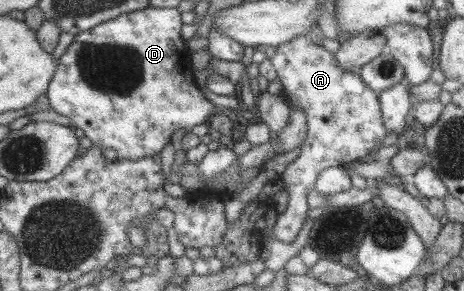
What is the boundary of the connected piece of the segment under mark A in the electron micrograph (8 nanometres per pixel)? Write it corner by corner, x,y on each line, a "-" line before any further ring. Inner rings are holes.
309,32
295,35
290,41
277,45
270,62
276,70
277,80
281,82
282,91
286,92
286,103
289,110
301,109
307,125
306,137
299,146
297,158
291,161
279,176
283,188
288,192
285,211
276,216
276,221
271,228
271,238
265,236
261,231
262,243
266,243
268,240
290,243
295,240
296,234
301,230
300,226
306,219
307,210
309,210
307,196
314,188
317,175
326,168
341,167
343,164
369,155
372,150
381,146
381,140
387,134
387,130
382,121
377,93
363,84
358,73
343,70
339,65
336,65
335,55
322,45
315,44

